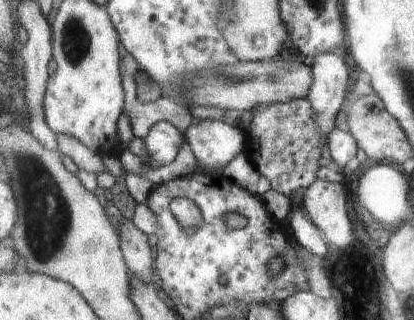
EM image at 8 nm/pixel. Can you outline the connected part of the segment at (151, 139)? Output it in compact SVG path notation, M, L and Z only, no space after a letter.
M160 121L152 126L144 141L154 167L170 166L179 157L186 138L171 121Z

